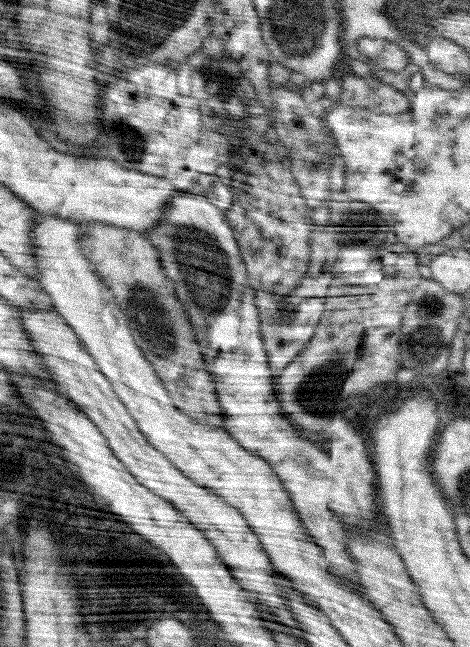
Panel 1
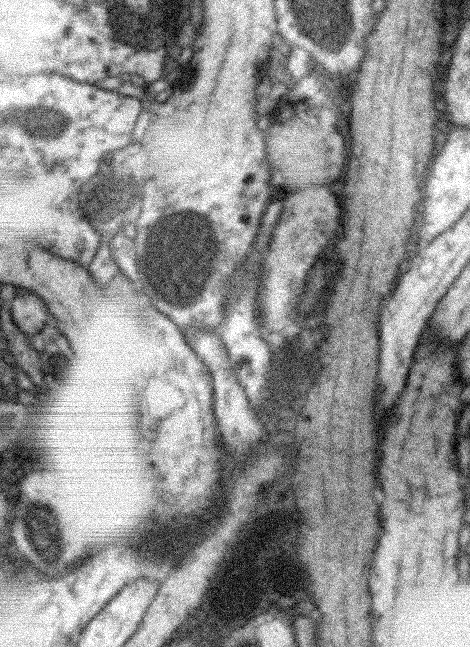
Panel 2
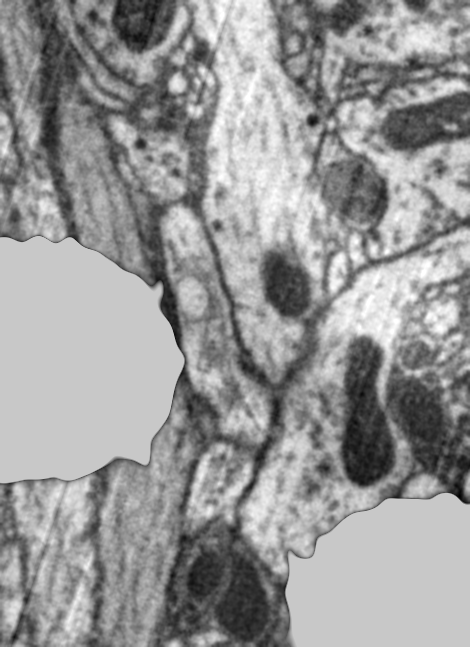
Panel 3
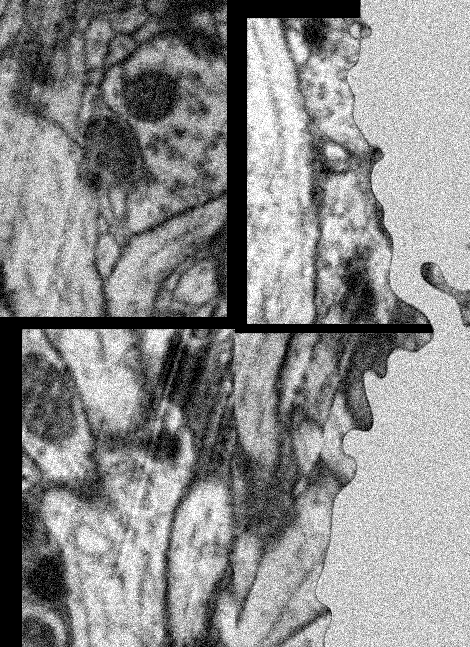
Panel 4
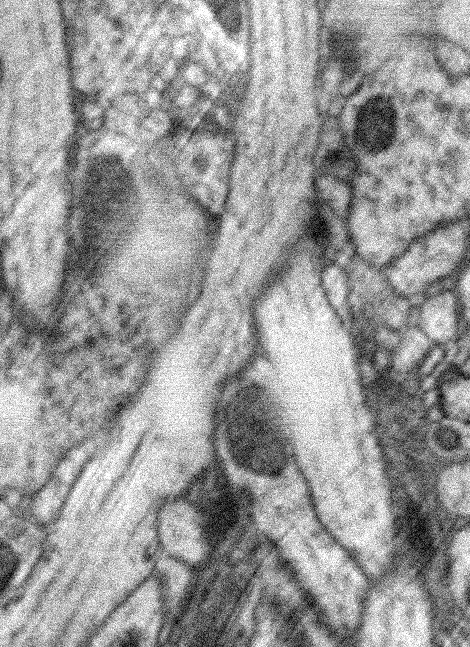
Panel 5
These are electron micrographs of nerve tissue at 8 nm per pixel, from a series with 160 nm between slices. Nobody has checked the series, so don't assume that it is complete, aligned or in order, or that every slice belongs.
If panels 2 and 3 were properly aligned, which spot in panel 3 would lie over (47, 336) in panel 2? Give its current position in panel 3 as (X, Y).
(425, 334)

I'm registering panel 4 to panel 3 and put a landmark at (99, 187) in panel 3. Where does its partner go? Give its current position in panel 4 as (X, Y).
(350, 217)

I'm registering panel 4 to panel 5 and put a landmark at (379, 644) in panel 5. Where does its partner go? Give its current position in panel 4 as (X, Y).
(176, 640)

